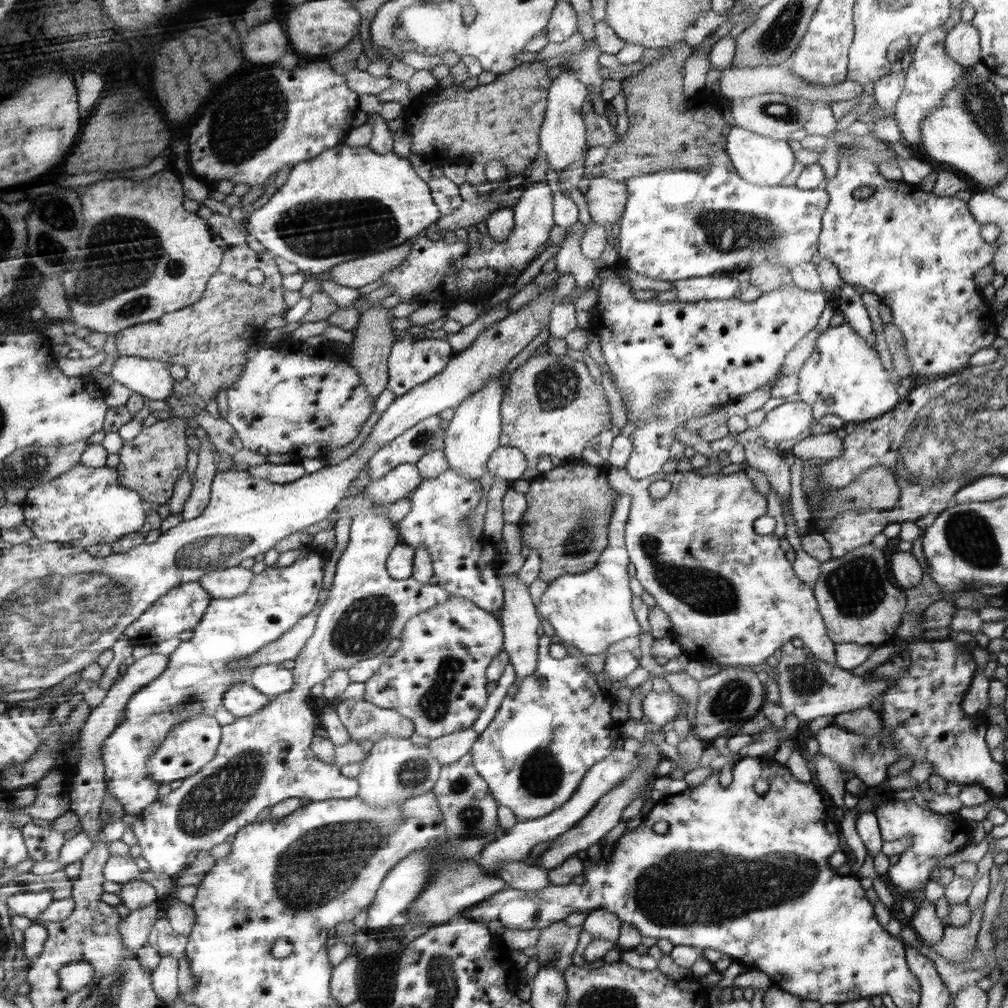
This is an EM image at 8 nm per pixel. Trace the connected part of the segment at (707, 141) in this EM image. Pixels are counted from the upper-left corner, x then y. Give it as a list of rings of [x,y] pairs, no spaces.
[[[683,41],[659,49],[661,52],[666,50],[671,53],[647,65],[636,76],[626,77],[622,80],[621,91],[627,104],[626,112],[629,127],[625,135],[621,135],[608,148],[601,163],[602,172],[600,172],[600,177],[609,177],[611,180],[623,182],[627,179],[637,179],[642,174],[670,171],[674,168],[690,168],[690,171],[694,173],[704,172],[704,170],[708,170],[713,150],[716,148],[723,150],[725,148],[727,136],[729,136],[732,126],[728,126],[726,120],[722,117],[722,104],[716,103],[720,98],[718,85],[715,86],[713,92],[710,89],[710,83],[706,83],[696,97],[686,96],[686,92],[684,92],[684,68],[686,59],[693,54],[693,48]]]

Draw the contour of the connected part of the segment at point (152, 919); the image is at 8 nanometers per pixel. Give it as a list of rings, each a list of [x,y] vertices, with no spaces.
[[[156,902],[150,906],[131,911],[128,917],[121,920],[118,934],[123,938],[125,947],[128,947],[133,953],[148,942],[150,931],[158,920],[160,907],[159,902]]]

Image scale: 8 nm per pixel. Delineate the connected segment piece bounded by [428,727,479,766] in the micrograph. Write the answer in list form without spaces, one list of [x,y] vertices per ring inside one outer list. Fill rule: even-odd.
[[[470,727],[466,730],[451,732],[430,741],[428,748],[442,766],[458,762],[465,754],[471,752],[473,744],[477,741],[478,733]]]

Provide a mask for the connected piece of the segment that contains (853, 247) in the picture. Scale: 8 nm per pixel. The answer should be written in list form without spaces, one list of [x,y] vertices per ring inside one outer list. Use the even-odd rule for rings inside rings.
[[[840,157],[838,173],[834,178],[826,181],[823,186],[829,193],[829,207],[826,208],[825,219],[822,225],[822,235],[820,244],[820,258],[829,260],[838,268],[843,282],[852,283],[854,286],[864,286],[866,291],[873,292],[890,308],[892,323],[894,323],[899,331],[902,331],[905,340],[905,349],[908,353],[914,375],[913,377],[928,376],[941,377],[954,374],[959,370],[969,366],[970,357],[981,348],[992,346],[996,340],[997,334],[997,313],[992,310],[990,303],[981,294],[981,288],[975,281],[975,275],[978,270],[992,264],[993,262],[993,244],[988,244],[981,237],[981,224],[974,220],[973,210],[960,198],[954,196],[938,197],[933,193],[923,192],[918,185],[904,183],[901,181],[887,180],[879,174],[877,164],[864,157]],[[861,187],[874,188],[873,195],[869,198],[859,200],[854,198],[853,193],[857,188]]]

